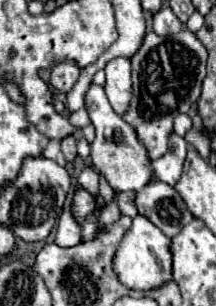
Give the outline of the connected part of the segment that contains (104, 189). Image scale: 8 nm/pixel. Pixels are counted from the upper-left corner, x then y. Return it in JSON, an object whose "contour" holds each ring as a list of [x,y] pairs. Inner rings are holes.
{"contour":[[[92,164],[90,166],[99,175],[99,194],[104,198],[106,203],[110,203],[114,199],[114,192],[107,183],[106,179],[102,174],[98,172],[96,167]]]}

